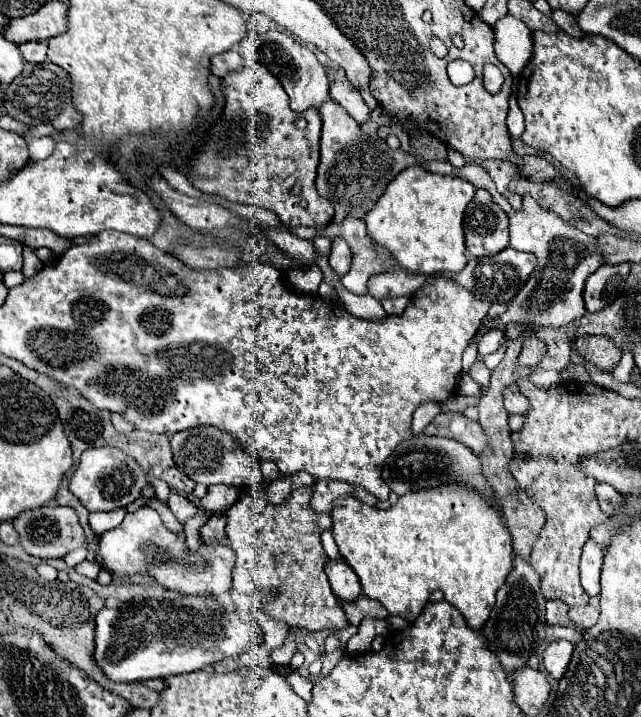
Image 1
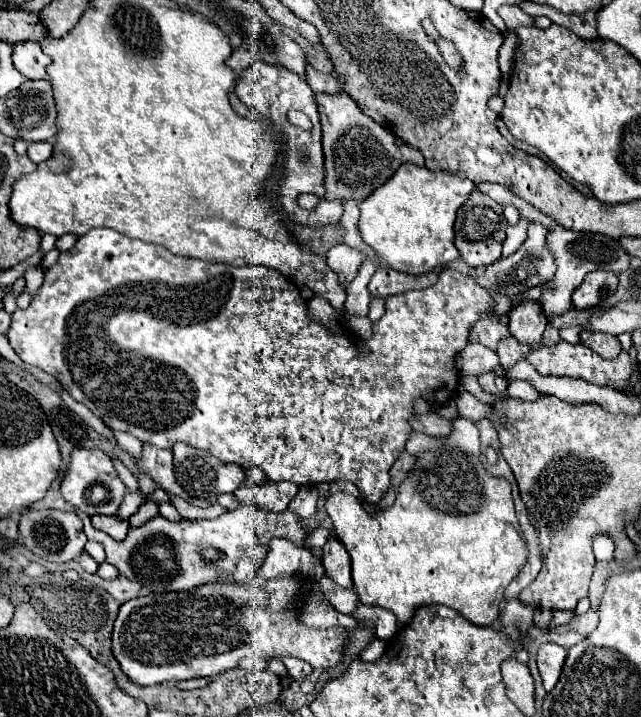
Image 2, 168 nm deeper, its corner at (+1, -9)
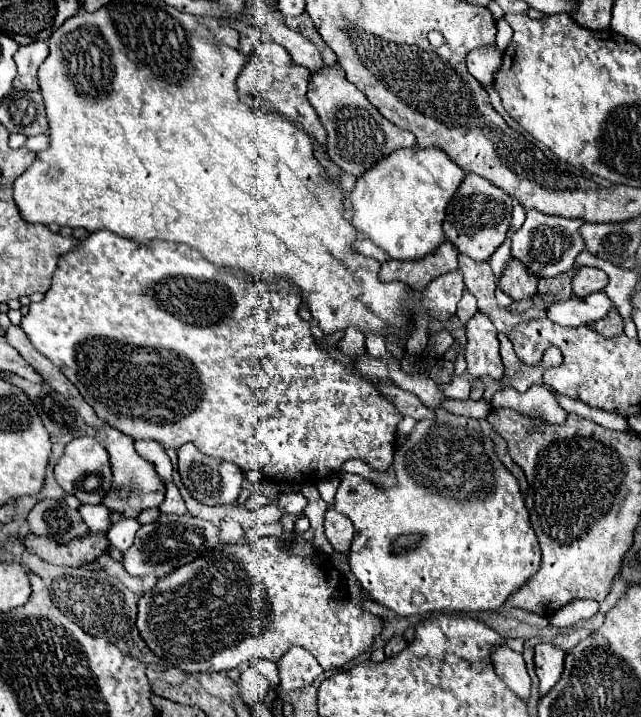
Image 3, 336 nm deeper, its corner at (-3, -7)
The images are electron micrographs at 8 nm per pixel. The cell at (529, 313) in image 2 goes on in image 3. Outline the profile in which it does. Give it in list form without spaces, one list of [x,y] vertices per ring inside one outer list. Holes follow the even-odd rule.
[[[511,259],[499,279],[499,287],[505,295],[509,295],[515,303],[533,299],[537,295],[537,283],[539,279],[531,275],[529,269],[525,269],[517,259]]]

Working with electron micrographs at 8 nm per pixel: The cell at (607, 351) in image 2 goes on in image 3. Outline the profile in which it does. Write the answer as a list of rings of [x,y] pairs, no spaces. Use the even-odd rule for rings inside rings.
[[[611,311],[605,319],[591,323],[591,329],[603,337],[617,337],[623,333],[623,319],[617,311]]]

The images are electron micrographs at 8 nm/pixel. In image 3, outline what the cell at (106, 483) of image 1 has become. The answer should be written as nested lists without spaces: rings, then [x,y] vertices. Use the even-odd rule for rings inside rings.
[[[95,437],[73,439],[55,465],[55,479],[65,493],[75,495],[83,505],[99,505],[105,493],[111,489],[111,463],[107,451]]]

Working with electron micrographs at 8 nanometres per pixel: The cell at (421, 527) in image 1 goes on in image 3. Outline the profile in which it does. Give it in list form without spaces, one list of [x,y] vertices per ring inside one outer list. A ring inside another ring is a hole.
[[[445,409],[437,411],[435,421],[419,421],[417,427],[413,429],[413,433],[409,435],[409,441],[399,451],[395,451],[395,475],[399,481],[397,487],[381,489],[381,487],[371,485],[367,479],[359,477],[359,475],[345,473],[341,477],[341,485],[337,489],[335,505],[333,505],[339,513],[347,515],[355,527],[355,537],[353,537],[351,553],[349,553],[349,567],[351,567],[353,575],[357,577],[361,589],[367,591],[375,603],[391,609],[393,613],[397,613],[401,617],[423,615],[423,613],[431,613],[431,611],[497,611],[507,601],[507,597],[511,593],[515,593],[533,573],[539,571],[541,549],[539,549],[539,541],[529,525],[529,513],[525,509],[519,485],[517,485],[515,477],[495,457],[493,443],[481,431],[479,421],[461,417],[461,415],[453,415]]]

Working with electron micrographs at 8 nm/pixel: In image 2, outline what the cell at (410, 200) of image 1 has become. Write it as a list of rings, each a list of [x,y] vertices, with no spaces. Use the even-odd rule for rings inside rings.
[[[403,163],[395,175],[391,175],[389,181],[379,185],[375,189],[375,195],[369,195],[369,199],[363,199],[359,203],[359,221],[357,229],[361,233],[361,239],[383,259],[391,269],[403,271],[403,273],[425,273],[437,267],[445,267],[449,261],[459,257],[457,247],[453,245],[453,221],[457,215],[457,209],[463,205],[467,195],[475,189],[475,185],[469,179],[461,179],[449,171],[429,171],[427,167],[419,167],[415,163]]]

